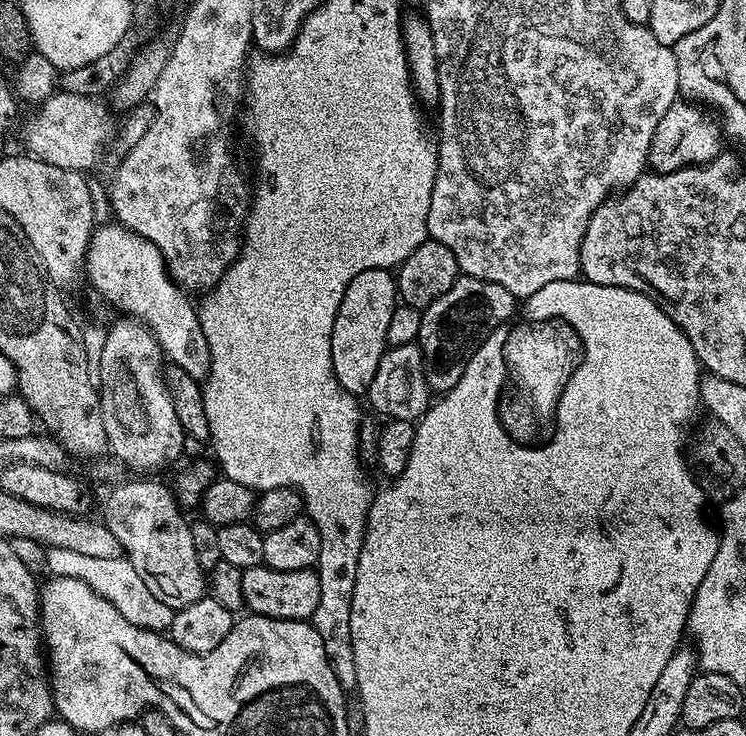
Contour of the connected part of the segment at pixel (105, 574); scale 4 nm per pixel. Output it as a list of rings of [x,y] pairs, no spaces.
[[[58,547],[47,549],[44,555],[46,555],[46,566],[52,576],[70,577],[70,579],[86,582],[100,597],[106,598],[118,610],[122,618],[133,623],[134,626],[149,632],[159,633],[163,633],[171,627],[175,611],[154,597],[153,592],[146,586],[146,582],[139,577],[138,570],[135,570],[127,557],[121,556],[118,559],[91,558],[87,557],[86,554],[75,553],[74,550]]]

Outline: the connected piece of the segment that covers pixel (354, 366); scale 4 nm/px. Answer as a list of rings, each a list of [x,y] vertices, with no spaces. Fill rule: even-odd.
[[[387,268],[362,270],[362,274],[346,286],[334,318],[332,361],[338,382],[348,392],[367,393],[370,382],[374,382],[374,370],[378,370],[378,362],[382,362],[388,348],[386,329],[390,327],[390,314],[394,314],[397,303],[396,277]]]

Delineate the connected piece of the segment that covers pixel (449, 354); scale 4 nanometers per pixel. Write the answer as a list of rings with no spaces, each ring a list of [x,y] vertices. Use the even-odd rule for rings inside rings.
[[[461,275],[454,286],[442,294],[442,298],[434,298],[434,302],[422,311],[422,330],[418,341],[429,389],[443,394],[458,386],[458,378],[462,378],[470,358],[480,349],[482,341],[495,328],[507,325],[517,312],[518,297],[510,294],[506,286],[473,276]]]

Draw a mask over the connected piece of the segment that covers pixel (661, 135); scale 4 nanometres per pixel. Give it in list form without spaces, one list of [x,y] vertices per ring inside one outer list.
[[[677,98],[670,106],[670,110],[662,114],[662,119],[654,129],[647,167],[654,172],[673,172],[688,168],[691,164],[704,164],[707,160],[720,155],[720,140],[722,141],[722,125],[711,111],[705,110],[695,102]]]

